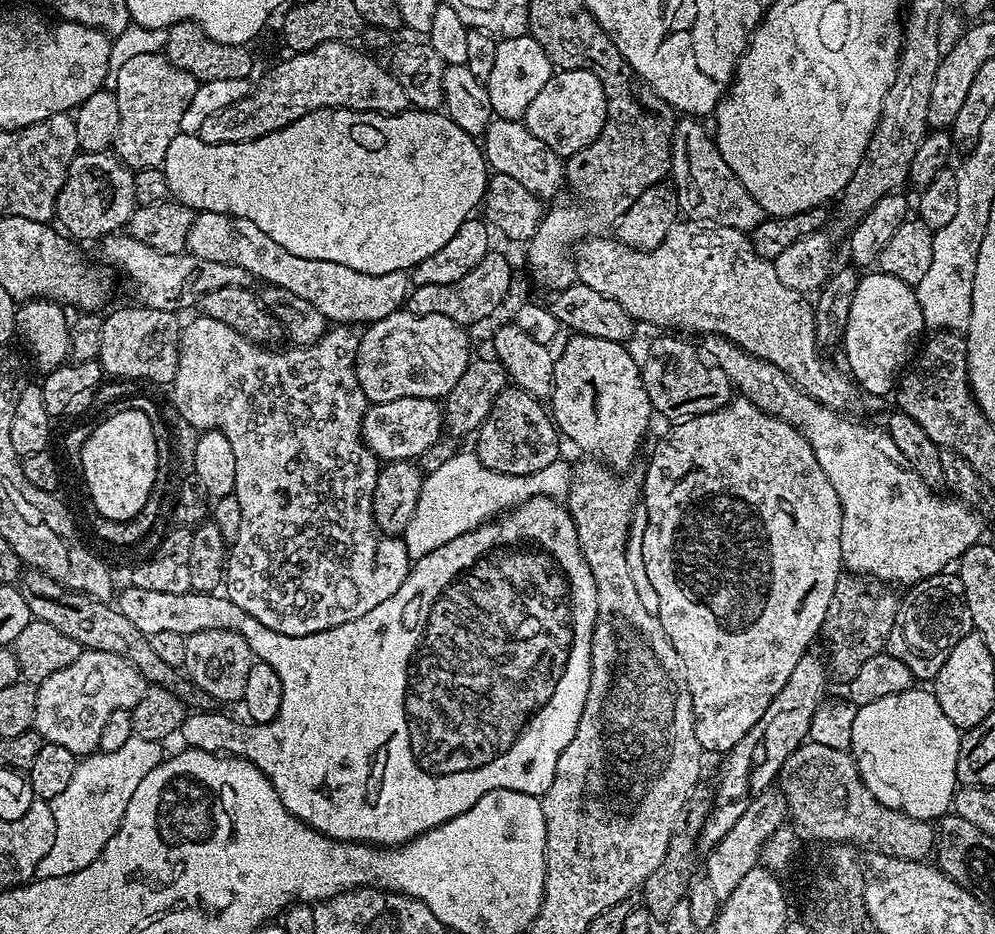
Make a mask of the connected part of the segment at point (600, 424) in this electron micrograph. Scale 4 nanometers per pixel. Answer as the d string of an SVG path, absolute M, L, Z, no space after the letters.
M579 334L567 337L564 349L555 357L556 365L552 375L552 395L550 397L550 415L561 437L577 444L583 455L595 458L599 463L613 470L628 470L636 460L636 451L640 448L640 439L648 432L648 423L654 419L650 398L643 386L641 365L637 357L627 352L625 345L618 340L590 338Z

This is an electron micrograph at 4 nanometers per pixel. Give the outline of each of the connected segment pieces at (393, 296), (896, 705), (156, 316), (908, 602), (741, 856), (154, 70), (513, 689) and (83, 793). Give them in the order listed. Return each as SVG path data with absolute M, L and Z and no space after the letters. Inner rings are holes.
M196 212L193 215L187 251L209 262L242 266L242 270L249 272L257 281L282 286L282 290L298 294L298 298L322 310L324 317L333 325L367 326L378 322L401 311L410 291L408 272L362 274L358 270L350 270L350 266L338 266L338 262L298 258L298 254L290 254L290 250L278 246L270 234L258 230L254 222L217 212Z
M913 686L904 694L886 694L878 702L859 705L850 751L866 790L878 802L891 802L910 818L936 822L953 807L958 791L956 767L962 732L944 718L935 691L924 688Z
M143 306L136 308L116 308L104 316L102 328L102 350L98 357L101 368L109 377L121 376L124 380L149 380L152 384L171 385L178 370L178 354L180 353L181 321L177 313L166 310L154 310Z
M945 570L936 576L911 585L905 591L908 593L903 593L900 609L894 618L894 626L888 635L886 645L888 653L894 658L900 659L901 662L906 662L906 666L910 666L910 674L920 682L935 681L938 670L942 670L942 662L946 662L946 658L950 658L950 650L954 650L954 646L958 646L958 642L962 642L962 638L966 638L966 634L973 631L970 606L966 602L962 582L959 575L952 573L951 576L950 573L951 571Z
M765 790L755 796L750 806L746 806L742 818L738 818L738 822L734 822L734 827L726 833L726 838L722 838L722 842L707 853L705 860L708 861L705 864L703 861L703 875L707 876L710 890L714 890L721 902L728 897L730 890L734 890L734 886L738 886L738 882L742 882L742 878L746 878L746 874L750 874L752 868L761 863L764 843L785 823L788 804L783 795L773 792Z
M151 52L150 54L137 54L135 58L130 58L124 65L122 70L118 70L118 74L114 78L114 91L118 98L118 134L116 135L116 143L114 145L114 154L116 157L130 169L138 168L163 168L164 159L166 158L166 150L170 146L170 142L174 142L174 138L181 135L180 127L182 126L182 114L186 114L186 106L190 106L190 98L194 98L194 90L197 86L194 74L186 74L186 70L178 70L178 66L174 66L174 62L170 62L164 57L163 52Z
M535 496L507 514L501 514L487 524L480 524L474 530L454 538L454 542L438 546L438 550L415 561L408 569L406 582L402 582L402 586L398 586L398 590L394 590L394 594L390 594L386 602L374 606L370 614L364 614L362 618L354 618L354 622L346 622L318 634L278 634L278 630L262 626L258 618L246 614L242 606L238 606L224 594L194 591L186 594L165 594L159 590L125 588L119 596L120 612L126 614L126 618L130 618L134 626L138 626L138 630L149 634L158 630L174 630L174 634L182 634L184 637L202 630L237 632L242 634L242 638L246 638L246 646L250 646L253 657L268 664L274 674L282 678L282 706L270 722L246 722L245 725L236 724L232 728L232 720L224 712L192 710L185 715L178 736L185 740L183 743L187 747L241 756L243 760L249 760L251 764L258 766L258 770L262 770L262 774L270 778L286 810L290 810L294 818L332 840L399 846L426 834L426 830L430 830L432 826L442 826L450 822L450 818L458 818L458 814L462 814L465 808L474 806L474 802L478 802L478 798L482 798L487 792L505 788L537 798L543 796L550 782L554 782L554 770L558 766L562 750L570 746L570 738L574 738L574 730L578 730L578 718L582 718L586 694L590 690L590 646L598 614L598 590L594 574L590 574L590 566L586 566L586 558L580 549L578 530L574 526L572 515L559 499L551 496Z
M132 736L130 742L122 745L122 750L97 750L77 763L74 778L70 778L66 790L50 801L56 827L54 846L50 846L46 858L38 862L35 879L62 878L66 874L86 870L86 866L102 854L106 842L110 842L120 828L122 814L126 814L126 805L138 782L142 782L142 778L146 778L146 774L166 758L164 747L161 741Z

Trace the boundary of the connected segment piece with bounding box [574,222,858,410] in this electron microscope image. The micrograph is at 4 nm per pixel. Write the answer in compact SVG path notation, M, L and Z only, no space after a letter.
M678 222L672 227L670 234L666 234L666 238L662 238L662 242L649 252L628 248L619 240L603 235L583 241L575 249L574 259L577 281L618 302L618 306L622 306L622 310L626 310L633 321L657 324L660 330L685 328L688 332L732 340L742 350L778 366L782 374L786 374L792 383L822 406L848 410L855 402L858 388L851 375L841 365L840 369L838 365L831 364L824 357L827 355L816 340L813 305L809 297L785 286L778 278L775 263L754 254L752 241L745 233L733 228Z

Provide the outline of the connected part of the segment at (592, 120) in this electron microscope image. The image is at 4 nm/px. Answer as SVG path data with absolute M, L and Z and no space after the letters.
M566 68L553 71L550 82L530 102L522 122L538 142L546 142L549 150L567 158L598 138L607 117L608 103L602 82L585 68Z

